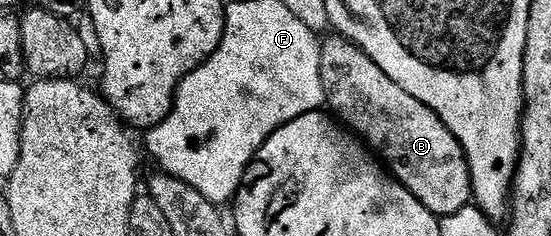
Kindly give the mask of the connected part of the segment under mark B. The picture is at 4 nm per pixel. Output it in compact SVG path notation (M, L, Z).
M332 36L321 41L321 78L336 120L352 130L427 211L439 219L463 211L473 201L473 184L459 139L431 107L419 103L415 95L407 95L359 46L346 37Z

